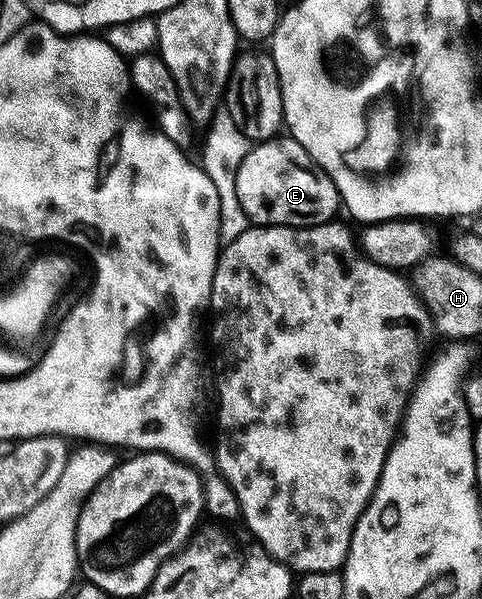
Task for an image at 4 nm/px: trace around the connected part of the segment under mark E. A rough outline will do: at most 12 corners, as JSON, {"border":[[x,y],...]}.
{"border":[[294,137],[262,140],[237,172],[253,225],[306,229],[337,188]]}

